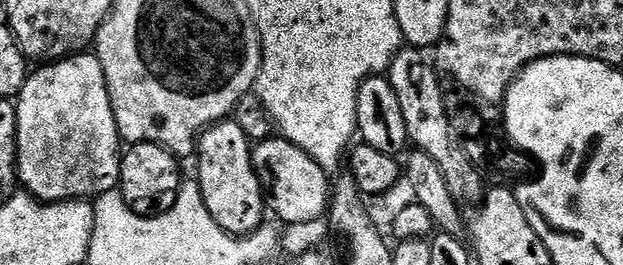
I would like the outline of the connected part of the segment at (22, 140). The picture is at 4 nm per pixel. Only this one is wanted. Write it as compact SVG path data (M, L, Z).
M77 54L62 60L57 60L51 66L40 66L40 68L27 77L22 86L16 105L16 160L18 163L18 180L25 189L30 190L33 197L44 198L47 192L60 192L61 201L79 201L81 198L97 198L106 191L115 189L120 182L120 162L122 159L122 141L120 131L114 118L114 110L110 102L110 94L106 86L104 71L100 65L100 59L94 54Z

